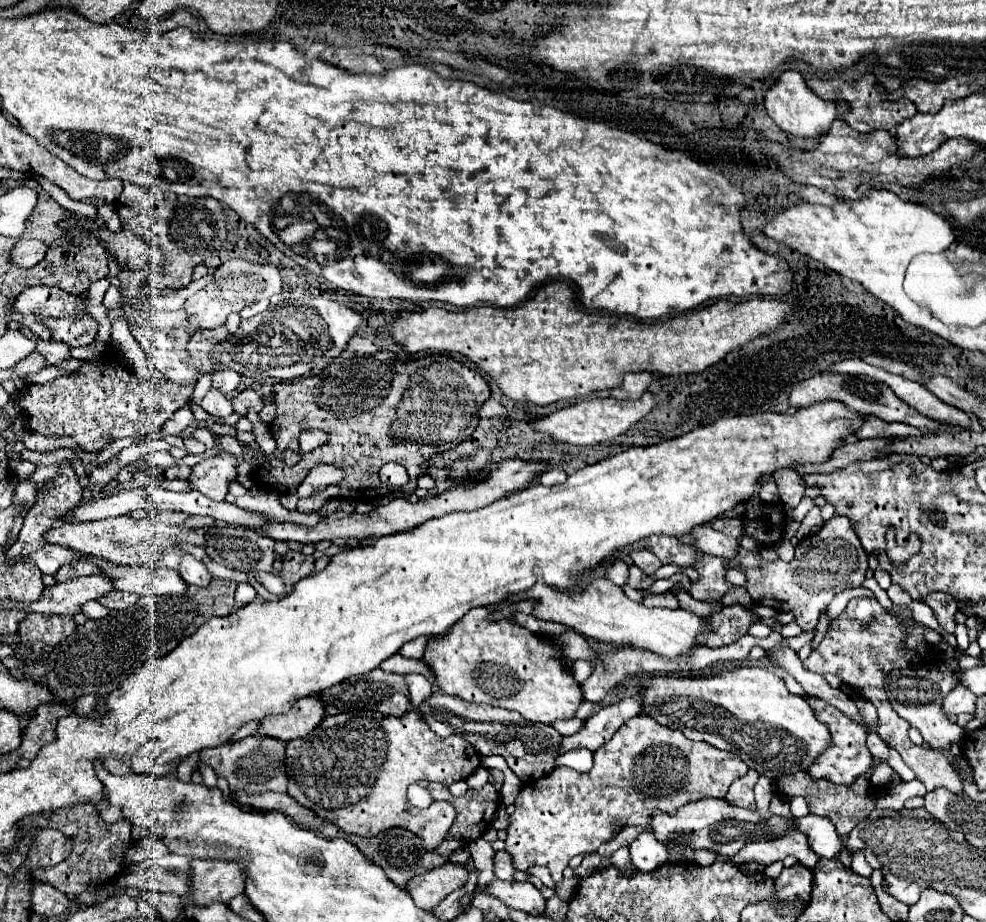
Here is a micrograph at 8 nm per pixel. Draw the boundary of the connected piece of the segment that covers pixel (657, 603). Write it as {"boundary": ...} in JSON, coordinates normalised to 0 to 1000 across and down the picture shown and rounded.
{"boundary":[[[680,641],[669,643],[669,645],[657,645],[657,648],[653,648],[651,654],[655,658],[677,658],[677,661],[688,661],[690,658],[688,650]]]}

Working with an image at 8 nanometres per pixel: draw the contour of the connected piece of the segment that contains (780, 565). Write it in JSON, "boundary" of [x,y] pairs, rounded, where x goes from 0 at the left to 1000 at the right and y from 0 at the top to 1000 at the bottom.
{"boundary":[[[844,561],[840,563],[834,574],[826,580],[819,580],[807,591],[807,604],[801,611],[795,608],[773,608],[773,615],[769,619],[769,606],[765,600],[751,595],[744,611],[751,611],[757,615],[757,641],[761,648],[771,654],[779,656],[787,663],[803,663],[807,667],[807,676],[815,684],[824,684],[830,676],[830,669],[838,658],[842,656],[844,648],[850,641],[872,637],[876,630],[876,621],[880,617],[880,602],[864,572],[864,567],[858,561]]]}

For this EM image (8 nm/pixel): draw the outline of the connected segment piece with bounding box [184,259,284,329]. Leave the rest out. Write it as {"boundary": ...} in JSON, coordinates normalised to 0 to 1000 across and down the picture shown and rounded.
{"boundary":[[[233,281],[219,292],[217,303],[207,313],[189,324],[187,335],[191,337],[191,346],[195,346],[195,350],[199,350],[201,355],[215,357],[227,352],[233,339],[243,339],[247,333],[254,333],[264,324],[274,324],[276,320],[284,318],[286,311],[288,305],[278,285],[256,285],[249,281]]]}

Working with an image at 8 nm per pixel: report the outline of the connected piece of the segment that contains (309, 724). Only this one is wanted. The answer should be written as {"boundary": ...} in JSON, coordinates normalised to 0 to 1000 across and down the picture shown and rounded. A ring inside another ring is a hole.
{"boundary":[[[323,754],[302,758],[290,775],[276,775],[266,780],[262,797],[282,799],[284,804],[296,804],[312,797],[331,778],[331,762]]]}

